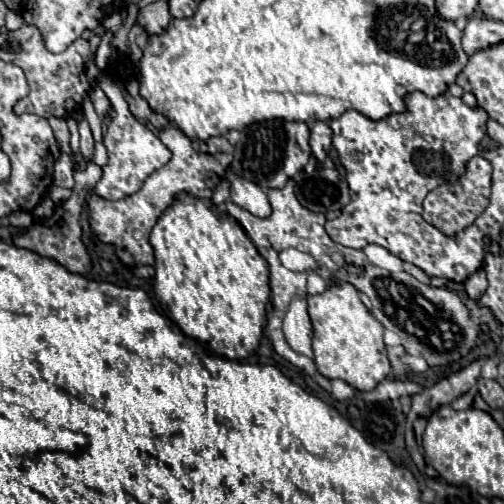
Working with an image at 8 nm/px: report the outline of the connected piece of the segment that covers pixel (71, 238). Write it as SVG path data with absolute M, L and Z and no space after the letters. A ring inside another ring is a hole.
M88 162L84 172L80 170L74 170L74 188L72 188L72 196L58 204L52 218L44 220L42 224L36 222L26 234L20 234L14 238L14 246L18 248L26 248L26 250L32 250L44 258L50 258L50 260L56 260L58 264L62 264L68 272L76 272L76 274L86 274L90 270L90 256L86 252L86 246L82 244L82 226L80 226L80 206L86 202L86 196L88 192L100 182L102 178L102 168L96 166L94 162Z

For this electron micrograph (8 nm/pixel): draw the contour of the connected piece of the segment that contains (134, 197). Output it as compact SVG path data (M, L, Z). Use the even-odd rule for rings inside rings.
M166 128L164 132L160 132L160 140L170 148L172 152L172 160L162 166L160 170L156 170L154 174L150 174L142 188L126 198L120 198L120 200L104 200L104 198L96 198L92 196L88 200L88 208L90 208L90 228L92 232L106 244L112 244L116 248L116 254L118 258L126 264L126 266L140 266L140 264L154 264L154 248L150 246L150 230L152 226L156 224L156 220L162 216L162 212L172 206L172 198L176 198L178 194L186 192L194 198L210 198L212 196L212 190L216 188L216 184L222 180L226 168L230 166L232 162L232 146L228 144L226 138L216 138L214 140L214 150L210 150L206 144L200 146L198 144L190 144L190 138L186 138L178 128Z

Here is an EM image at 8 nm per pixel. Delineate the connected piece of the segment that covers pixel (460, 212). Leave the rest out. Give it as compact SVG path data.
M474 156L472 160L468 160L466 170L456 184L442 184L424 198L424 218L436 228L444 230L446 234L454 234L464 226L473 224L478 214L488 204L488 194L491 194L491 176L490 162L482 156Z

